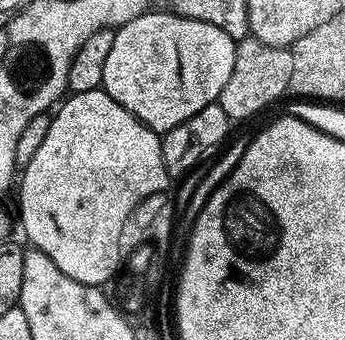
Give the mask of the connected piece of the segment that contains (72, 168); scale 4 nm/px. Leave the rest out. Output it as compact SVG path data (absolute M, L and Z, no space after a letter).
M106 89L98 91L86 91L85 93L71 93L58 104L57 110L51 115L49 133L45 137L45 142L37 148L37 153L33 153L33 161L29 161L27 167L22 168L21 178L18 180L17 187L23 190L23 204L19 207L19 219L23 222L23 231L27 234L27 239L34 250L45 253L73 281L84 283L90 287L99 287L116 278L117 272L121 267L121 257L119 261L119 238L123 235L123 226L132 218L134 211L147 197L154 194L161 194L168 190L169 176L165 169L163 160L163 141L160 132L150 131L141 120L133 117L129 109L117 105L113 97L109 97Z

